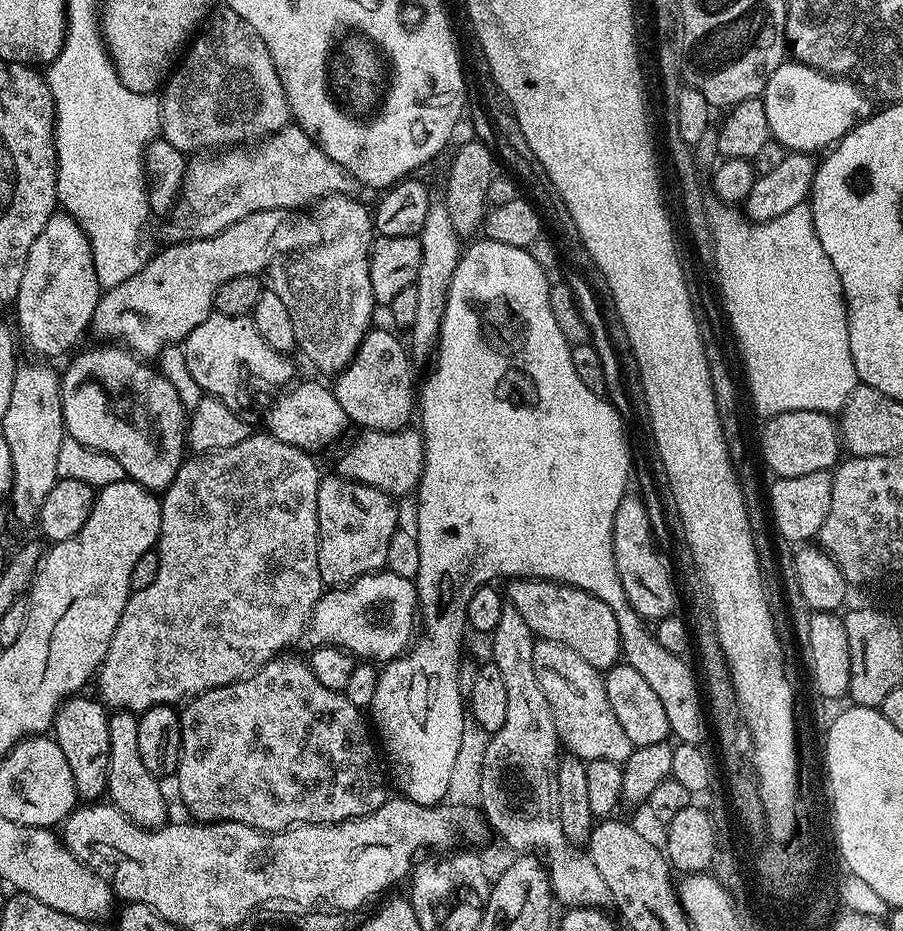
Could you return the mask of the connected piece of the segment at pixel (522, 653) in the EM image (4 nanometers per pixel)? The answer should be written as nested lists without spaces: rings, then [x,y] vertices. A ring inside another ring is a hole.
[[[505,603],[502,615],[498,617],[498,626],[490,634],[492,640],[491,663],[502,670],[502,678],[506,678],[506,722],[502,730],[491,733],[491,740],[483,759],[481,798],[478,805],[487,827],[492,828],[513,848],[513,853],[535,853],[542,857],[547,867],[552,895],[568,908],[607,909],[612,904],[610,886],[602,874],[598,874],[598,866],[588,857],[587,851],[568,841],[562,832],[562,822],[558,822],[558,766],[562,755],[561,740],[556,735],[554,718],[551,717],[550,706],[543,697],[542,687],[534,672],[534,648],[536,640],[530,626],[526,626],[526,618],[518,614],[512,604]]]

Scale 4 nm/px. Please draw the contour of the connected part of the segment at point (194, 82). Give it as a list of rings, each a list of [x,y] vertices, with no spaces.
[[[221,7],[219,12],[220,16],[213,15],[203,31],[191,41],[174,71],[164,81],[158,96],[162,139],[185,154],[224,150],[229,146],[248,146],[273,136],[290,124],[286,90],[278,78],[278,70],[274,70],[274,58],[270,58],[266,42],[262,42],[254,26],[238,18],[234,10]]]

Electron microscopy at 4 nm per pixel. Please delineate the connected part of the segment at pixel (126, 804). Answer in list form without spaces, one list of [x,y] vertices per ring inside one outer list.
[[[113,711],[108,718],[110,730],[110,760],[108,762],[108,791],[111,803],[130,822],[139,828],[162,828],[168,816],[168,804],[164,801],[161,781],[142,763],[142,753],[138,750],[138,716],[135,712]]]

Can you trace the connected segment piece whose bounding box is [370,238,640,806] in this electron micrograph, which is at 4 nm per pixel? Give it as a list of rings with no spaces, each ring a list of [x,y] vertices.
[[[480,238],[472,243],[476,242],[477,244],[472,244],[469,248],[467,245],[463,249],[458,266],[454,270],[454,278],[450,282],[450,294],[446,298],[446,314],[440,327],[440,343],[437,344],[434,353],[436,365],[418,388],[418,420],[420,416],[418,428],[424,437],[424,469],[420,471],[420,486],[414,493],[416,499],[414,535],[418,542],[418,574],[414,583],[418,620],[422,625],[422,636],[424,632],[424,644],[413,643],[407,654],[387,661],[380,668],[378,690],[374,690],[370,709],[370,720],[374,725],[375,735],[382,745],[383,755],[386,760],[388,755],[388,760],[392,763],[390,776],[391,779],[392,776],[396,779],[396,784],[400,787],[399,795],[403,799],[429,806],[435,806],[447,797],[450,774],[453,773],[458,746],[461,745],[466,700],[458,692],[458,672],[462,659],[460,624],[462,628],[462,622],[467,621],[468,603],[474,590],[478,590],[483,584],[496,582],[499,576],[504,576],[503,578],[535,576],[537,580],[557,580],[560,584],[569,584],[586,590],[594,594],[594,598],[602,598],[602,602],[606,602],[606,606],[614,610],[618,622],[632,622],[640,617],[630,606],[626,590],[622,590],[622,578],[616,569],[612,549],[614,514],[629,491],[628,471],[631,473],[634,468],[632,456],[628,453],[628,436],[624,433],[624,420],[616,413],[614,405],[607,404],[607,399],[594,394],[594,390],[586,390],[582,378],[578,378],[574,370],[572,345],[566,338],[562,338],[562,330],[558,330],[558,322],[554,322],[554,313],[550,311],[548,274],[537,264],[529,249],[502,246],[502,242],[494,242],[487,238]]]

